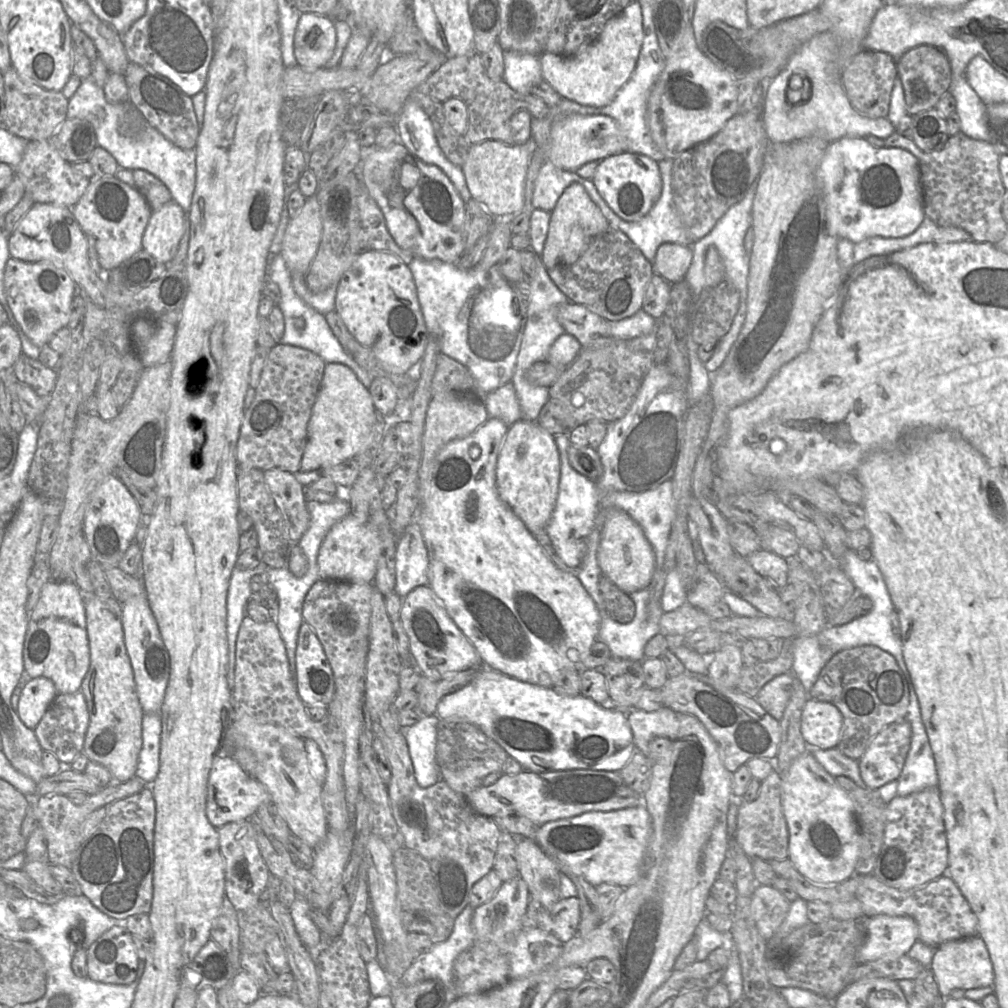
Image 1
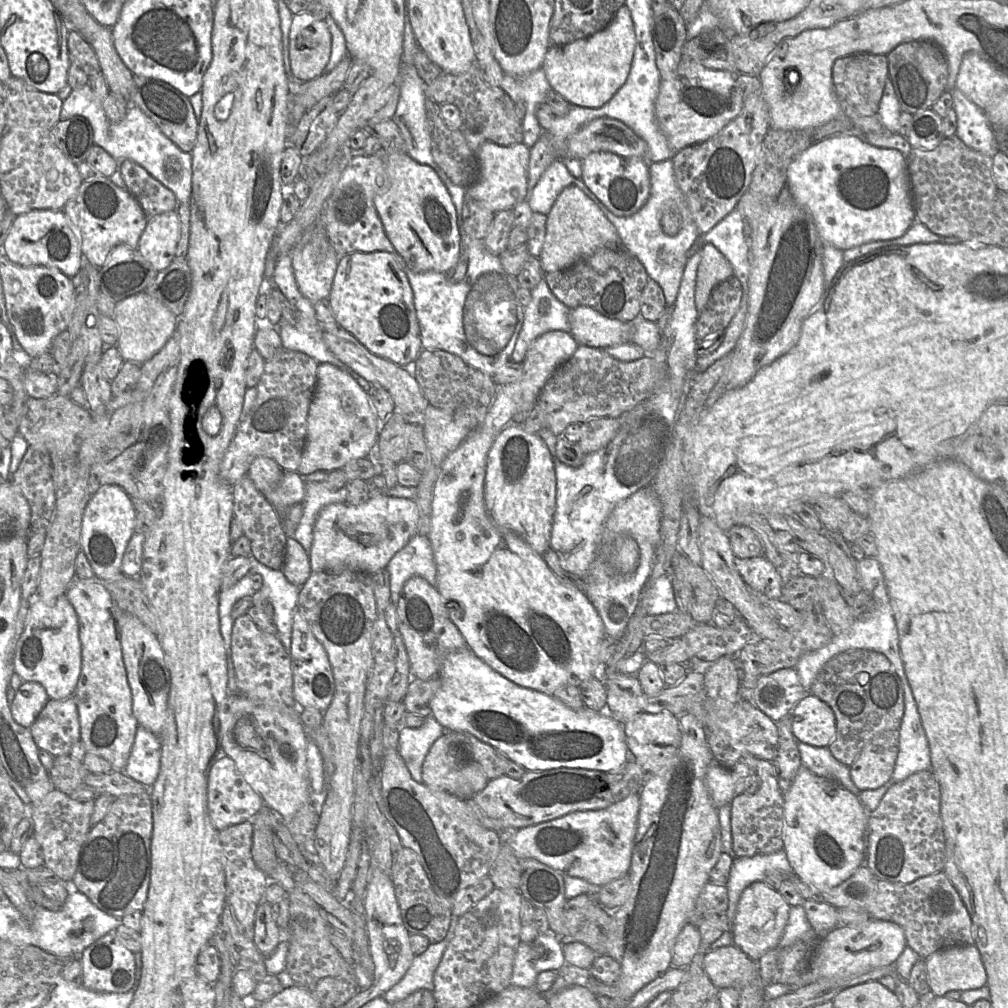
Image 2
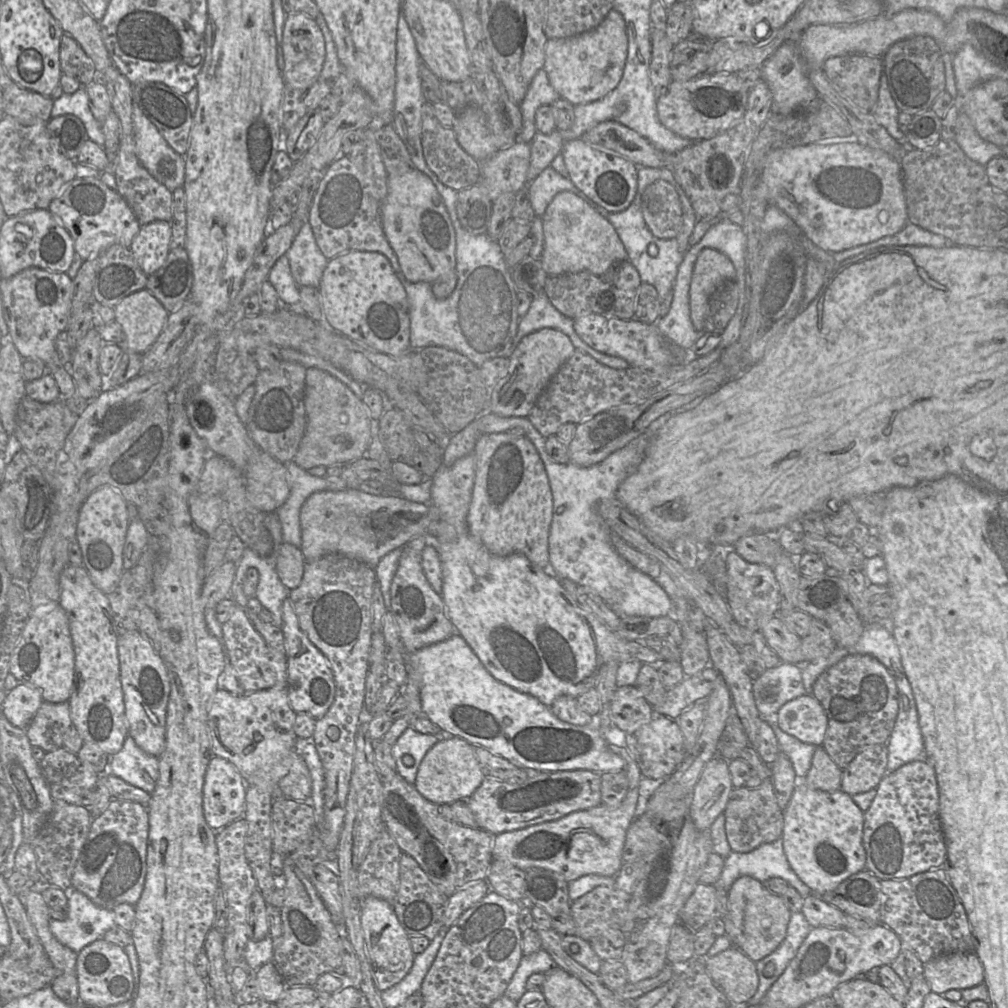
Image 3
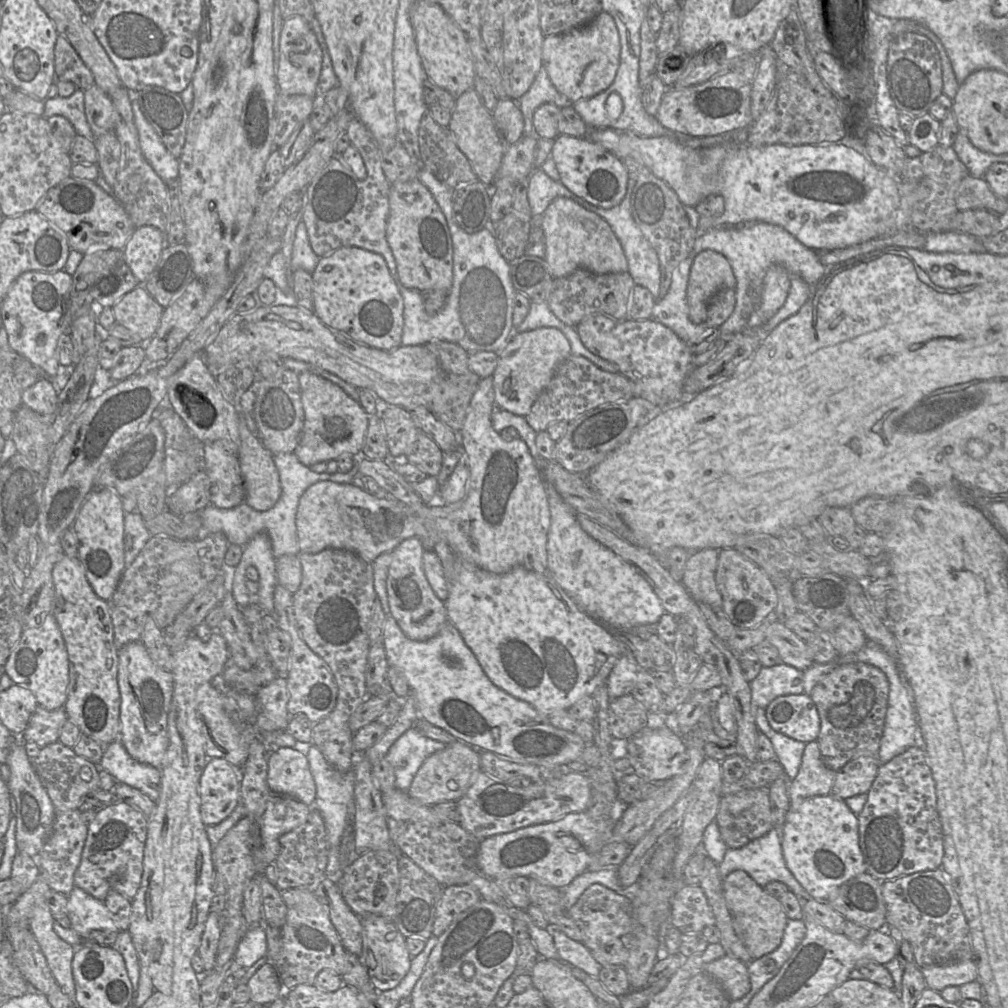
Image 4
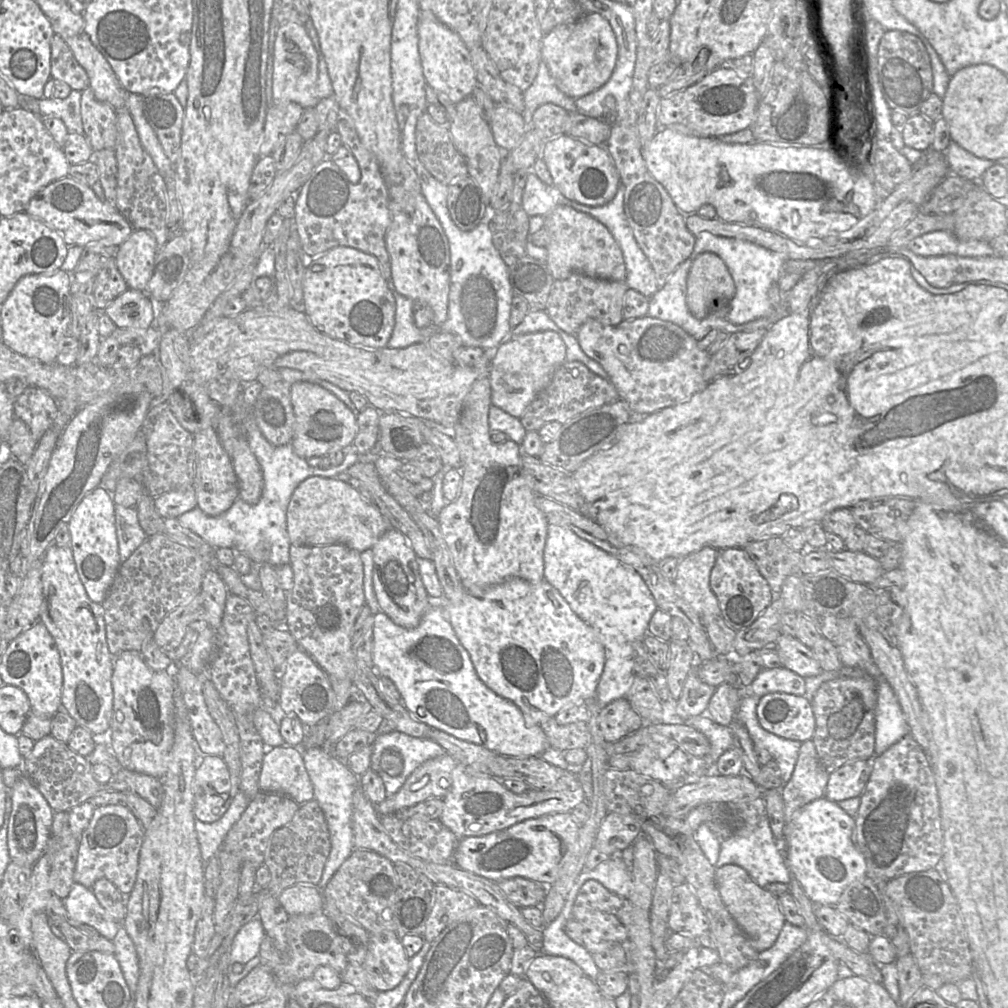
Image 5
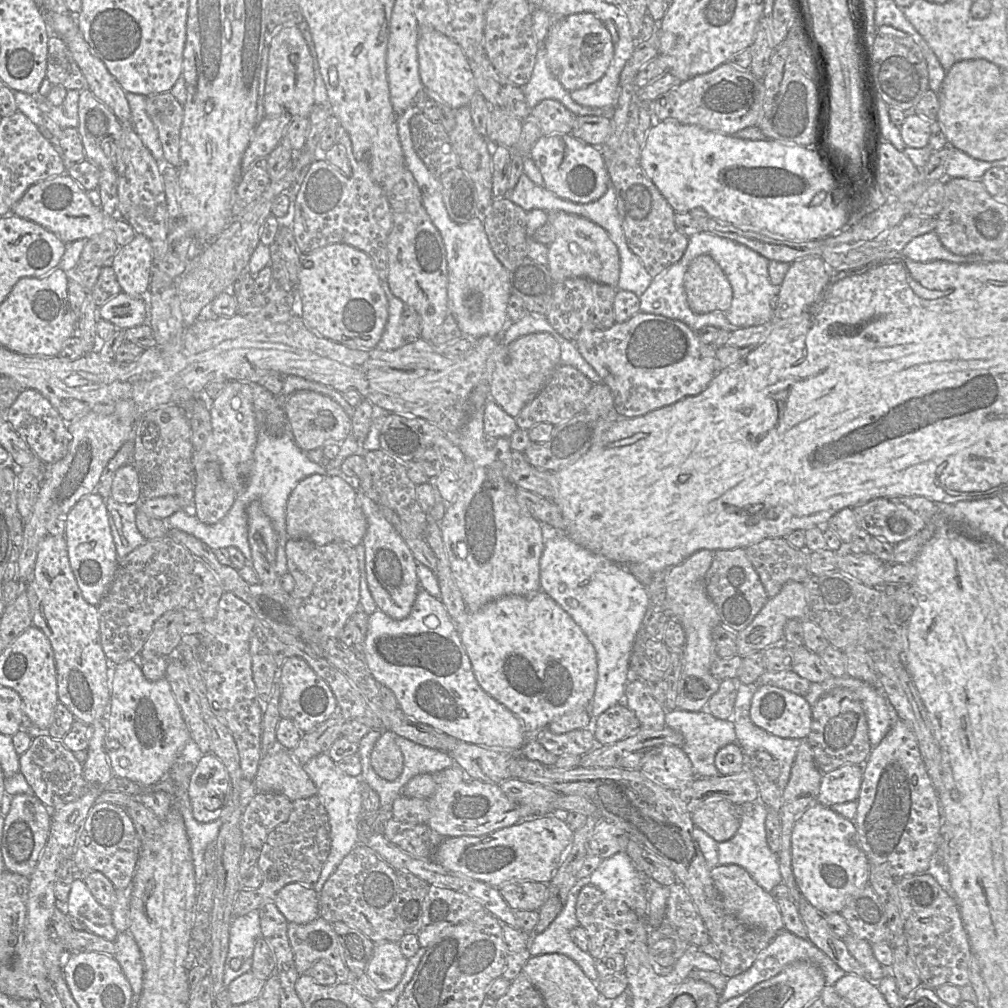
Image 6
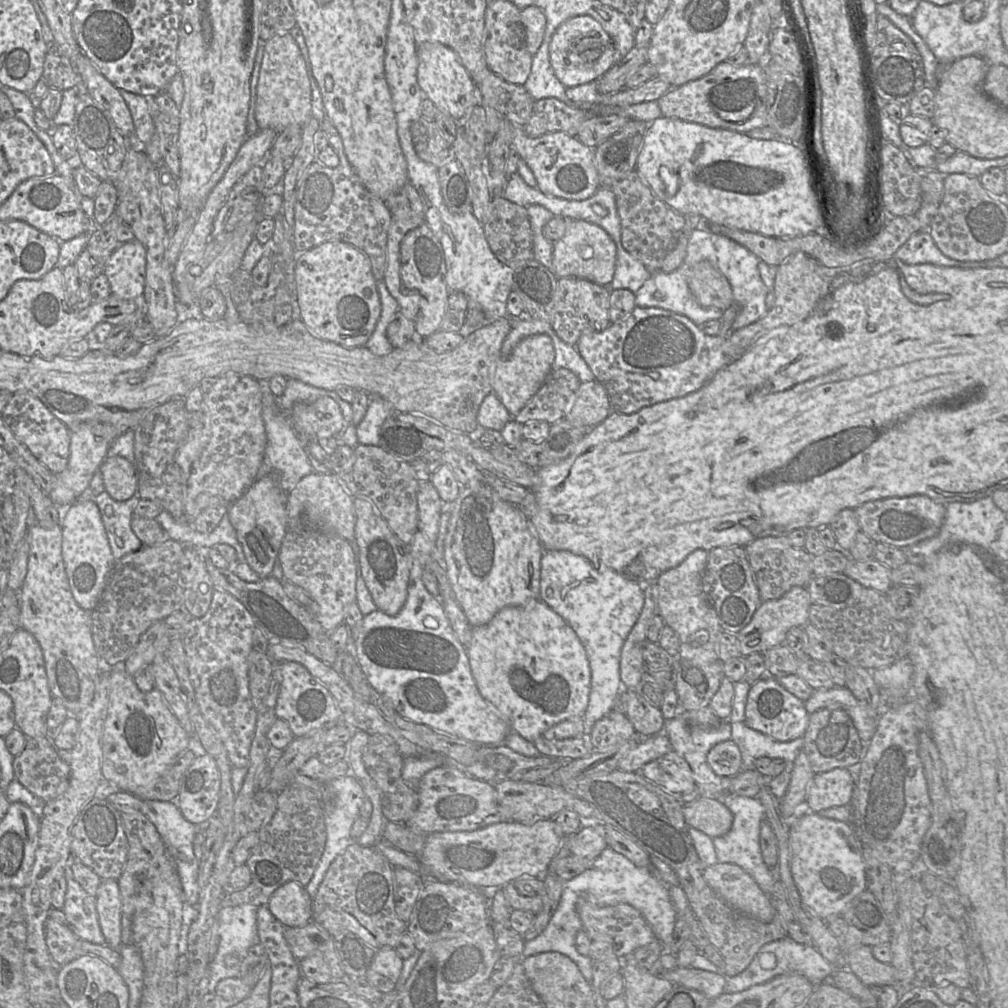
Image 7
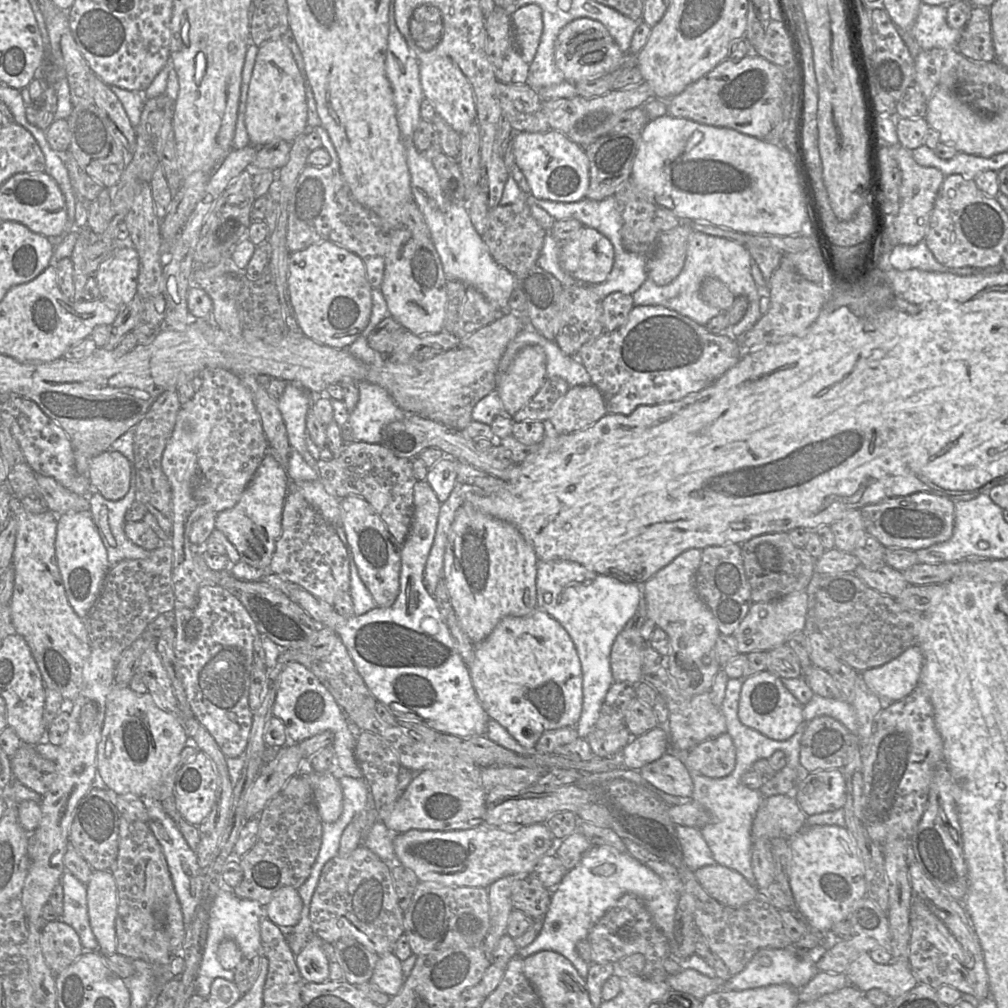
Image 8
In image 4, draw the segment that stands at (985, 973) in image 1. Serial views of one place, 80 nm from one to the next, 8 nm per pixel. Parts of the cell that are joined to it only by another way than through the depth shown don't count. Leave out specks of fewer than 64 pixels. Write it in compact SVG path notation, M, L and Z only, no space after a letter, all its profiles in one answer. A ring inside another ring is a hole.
M970 959L947 965L933 965L920 968L928 988L942 991L948 986L960 987L978 980L976 960Z

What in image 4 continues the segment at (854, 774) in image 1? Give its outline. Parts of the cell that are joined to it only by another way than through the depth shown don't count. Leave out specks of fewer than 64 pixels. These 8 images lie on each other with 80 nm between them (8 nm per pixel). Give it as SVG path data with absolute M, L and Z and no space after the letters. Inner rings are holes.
M754 707L755 722L760 732L764 733L772 742L776 758L782 765L785 776L792 780L799 772L802 756L807 743L776 732L769 724L765 709Z

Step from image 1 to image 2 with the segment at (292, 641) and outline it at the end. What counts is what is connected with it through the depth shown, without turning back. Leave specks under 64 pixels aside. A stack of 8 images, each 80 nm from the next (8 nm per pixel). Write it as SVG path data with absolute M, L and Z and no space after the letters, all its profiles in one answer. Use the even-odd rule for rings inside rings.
M252 557L249 573L262 576L263 584L260 591L269 599L274 607L276 636L281 641L286 652L290 652L292 641L293 617L297 611L298 596L301 586L291 584L283 572L272 569L255 557Z

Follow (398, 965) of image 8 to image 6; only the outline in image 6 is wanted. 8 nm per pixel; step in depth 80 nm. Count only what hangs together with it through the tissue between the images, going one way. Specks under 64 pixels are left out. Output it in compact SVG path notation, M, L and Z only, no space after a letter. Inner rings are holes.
M380 942L374 946L365 973L380 992L388 991L400 982L407 961L398 942Z

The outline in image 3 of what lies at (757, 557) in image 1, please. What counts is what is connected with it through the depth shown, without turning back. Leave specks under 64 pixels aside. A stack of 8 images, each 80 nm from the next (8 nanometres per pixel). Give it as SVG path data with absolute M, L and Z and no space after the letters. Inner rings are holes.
M735 550L725 551L727 582L724 596L734 621L750 631L757 631L761 617L773 617L779 609L779 586L774 571L766 565L750 563Z

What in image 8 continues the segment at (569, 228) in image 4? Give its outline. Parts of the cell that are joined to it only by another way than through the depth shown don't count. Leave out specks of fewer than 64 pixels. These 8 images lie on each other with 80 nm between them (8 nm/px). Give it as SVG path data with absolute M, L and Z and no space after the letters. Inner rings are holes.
M583 226L573 237L561 242L559 262L579 283L601 283L613 266L613 245L594 228Z

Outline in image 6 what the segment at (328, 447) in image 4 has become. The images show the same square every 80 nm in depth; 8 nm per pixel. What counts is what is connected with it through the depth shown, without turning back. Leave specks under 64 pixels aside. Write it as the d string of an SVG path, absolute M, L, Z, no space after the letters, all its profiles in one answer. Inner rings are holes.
M299 390L292 393L284 403L284 412L286 425L291 429L296 444L306 453L313 449L322 448L326 442L342 442L351 434L351 418L343 408L330 397L317 392Z

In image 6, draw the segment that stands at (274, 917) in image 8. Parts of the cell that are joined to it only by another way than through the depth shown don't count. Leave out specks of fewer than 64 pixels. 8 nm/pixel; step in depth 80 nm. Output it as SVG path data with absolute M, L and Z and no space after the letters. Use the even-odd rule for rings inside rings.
M292 882L277 893L273 902L288 922L305 924L320 917L319 893L313 885Z

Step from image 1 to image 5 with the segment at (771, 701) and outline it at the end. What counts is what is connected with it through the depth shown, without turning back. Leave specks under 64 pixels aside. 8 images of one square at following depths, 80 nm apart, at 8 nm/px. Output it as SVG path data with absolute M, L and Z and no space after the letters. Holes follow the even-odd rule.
M784 666L763 668L749 686L738 687L739 697L755 695L762 697L773 692L784 692L798 696L806 693L805 678Z

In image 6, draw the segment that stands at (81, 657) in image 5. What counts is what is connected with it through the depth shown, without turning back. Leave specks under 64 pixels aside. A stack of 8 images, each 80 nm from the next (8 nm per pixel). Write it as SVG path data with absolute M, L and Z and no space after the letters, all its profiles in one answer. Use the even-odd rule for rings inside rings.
M46 536L40 543L35 566L25 590L28 595L32 625L39 628L49 639L54 653L58 699L73 714L75 719L91 725L97 718L108 720L110 705L110 680L100 637L97 606L89 604L82 596L71 569L68 550L63 536Z

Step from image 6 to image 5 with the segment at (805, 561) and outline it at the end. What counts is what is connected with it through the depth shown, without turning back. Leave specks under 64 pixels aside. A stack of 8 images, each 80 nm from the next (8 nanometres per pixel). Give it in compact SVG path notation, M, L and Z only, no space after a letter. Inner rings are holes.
M783 537L753 541L745 545L743 549L755 563L775 596L780 593L783 582L788 576L802 575L804 552L790 548Z

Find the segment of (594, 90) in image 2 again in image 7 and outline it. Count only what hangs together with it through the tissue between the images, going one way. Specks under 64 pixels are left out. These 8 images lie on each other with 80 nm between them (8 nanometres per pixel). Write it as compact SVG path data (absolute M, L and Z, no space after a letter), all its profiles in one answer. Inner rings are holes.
M589 15L574 16L558 26L549 47L550 63L565 87L596 81L614 65L615 48L611 36Z

